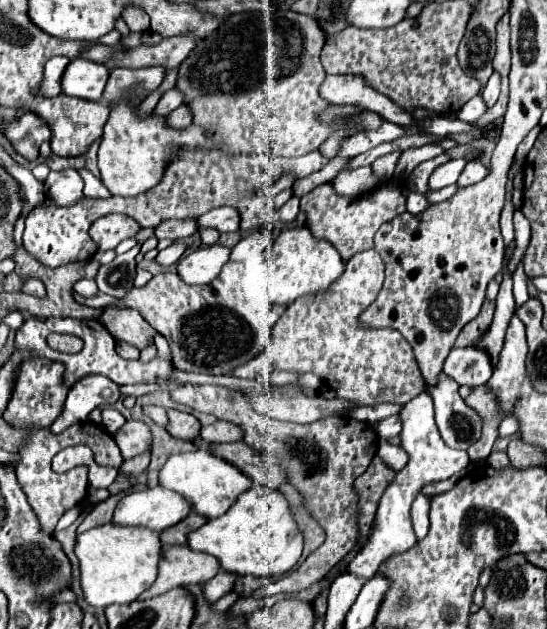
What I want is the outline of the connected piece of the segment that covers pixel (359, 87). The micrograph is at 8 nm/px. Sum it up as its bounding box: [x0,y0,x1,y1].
[320,75,414,125]

